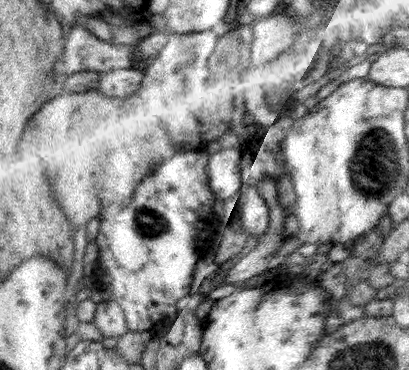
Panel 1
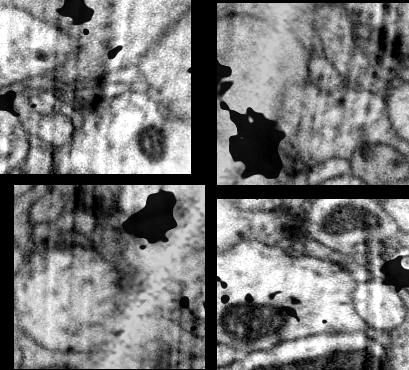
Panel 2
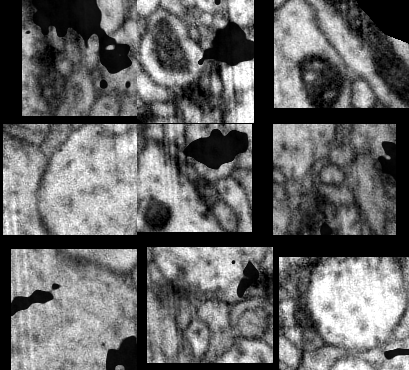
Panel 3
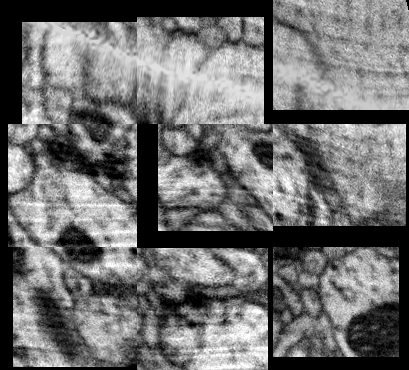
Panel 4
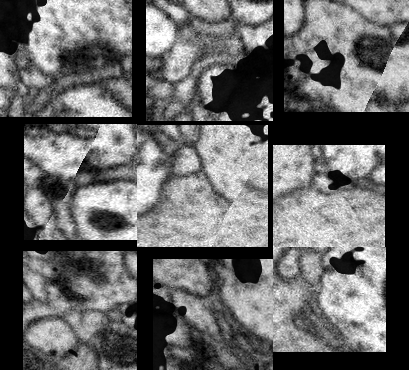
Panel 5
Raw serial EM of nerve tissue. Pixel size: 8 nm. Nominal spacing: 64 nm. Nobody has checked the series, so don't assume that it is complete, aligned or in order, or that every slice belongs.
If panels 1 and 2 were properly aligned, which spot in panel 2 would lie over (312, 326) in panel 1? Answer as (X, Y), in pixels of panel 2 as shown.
(91, 339)

